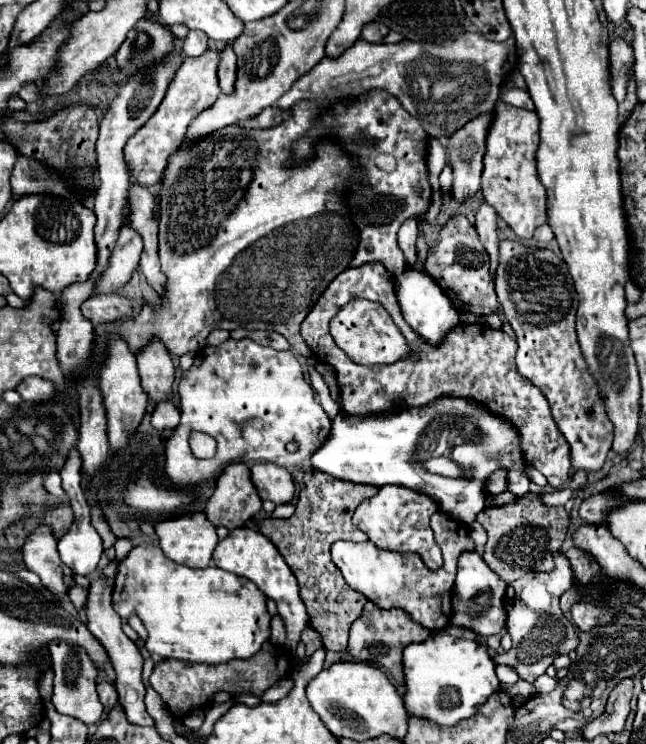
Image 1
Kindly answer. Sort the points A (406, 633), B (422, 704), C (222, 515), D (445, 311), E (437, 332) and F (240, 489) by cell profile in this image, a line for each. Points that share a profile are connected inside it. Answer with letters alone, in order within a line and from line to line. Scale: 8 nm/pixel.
A
B
C F
D E

